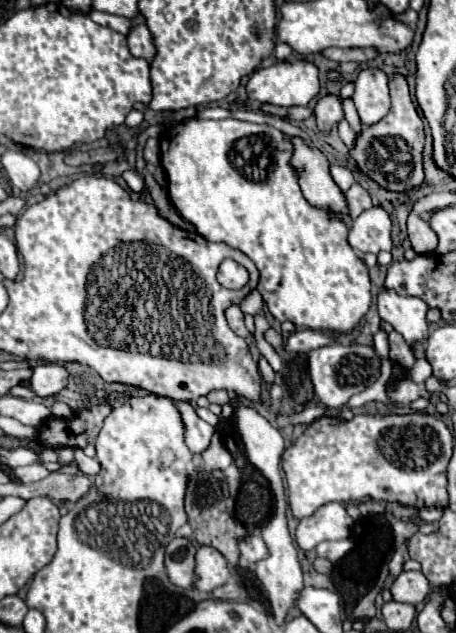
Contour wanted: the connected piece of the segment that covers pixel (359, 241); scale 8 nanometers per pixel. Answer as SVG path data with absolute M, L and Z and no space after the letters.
M372 207L354 219L348 243L358 253L378 253L392 249L392 223L382 207Z

